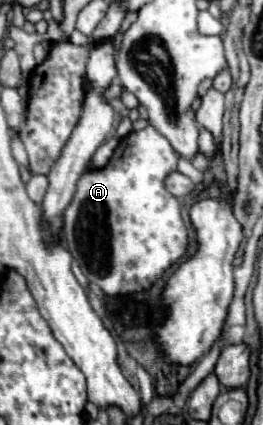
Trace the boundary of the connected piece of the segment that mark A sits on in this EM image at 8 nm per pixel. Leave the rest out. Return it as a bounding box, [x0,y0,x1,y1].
[64,125,188,297]

